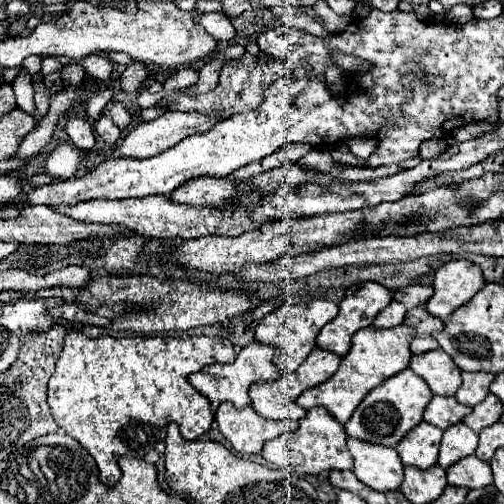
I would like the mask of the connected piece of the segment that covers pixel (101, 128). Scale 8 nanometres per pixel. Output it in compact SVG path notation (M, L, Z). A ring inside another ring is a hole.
M101 115L99 121L95 123L95 131L105 141L105 145L115 145L121 139L119 127L109 117L105 117L105 115Z

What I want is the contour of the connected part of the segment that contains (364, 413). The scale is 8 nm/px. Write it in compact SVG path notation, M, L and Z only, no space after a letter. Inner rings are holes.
M405 369L391 379L385 379L381 385L367 393L367 397L353 411L351 419L345 423L345 431L349 437L363 439L367 443L395 447L415 425L423 421L423 411L431 397L433 393L425 379L415 375L411 369Z

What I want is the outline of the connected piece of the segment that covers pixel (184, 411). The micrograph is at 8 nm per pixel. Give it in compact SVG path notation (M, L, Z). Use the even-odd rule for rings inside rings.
M69 331L69 335L65 337L65 345L63 345L63 351L61 351L61 357L57 361L57 367L55 367L55 373L53 377L49 379L49 391L47 391L47 403L51 407L51 415L55 419L55 423L59 427L63 427L73 439L77 439L89 453L91 457L95 459L97 467L99 467L99 479L105 483L105 485L115 485L121 477L121 470L117 465L117 459L121 455L127 455L127 457L145 457L157 441L163 441L161 435L163 435L163 429L165 425L169 425L171 421L175 421L181 429L181 435L185 439L197 439L199 435L203 435L205 431L209 431L211 423L213 423L213 409L211 409L211 403L207 399L201 397L201 393L197 389L193 389L189 385L189 375L195 373L195 371L201 371L205 365L213 365L213 363L231 363L235 361L235 351L233 351L233 345L229 339L225 337L205 337L205 335L187 337L187 339L181 339L181 337L159 337L159 336L145 336L145 337L123 337L117 339L115 337L99 337L99 339L89 339L87 335L83 335L81 331Z

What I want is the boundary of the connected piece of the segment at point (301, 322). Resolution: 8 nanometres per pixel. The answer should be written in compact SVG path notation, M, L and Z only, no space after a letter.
M317 299L309 303L285 303L277 311L265 315L261 323L255 327L255 339L261 343L267 343L277 349L275 353L275 365L281 375L297 371L297 367L307 359L307 355L315 349L315 337L321 331L321 327L339 313L337 303L327 299Z

